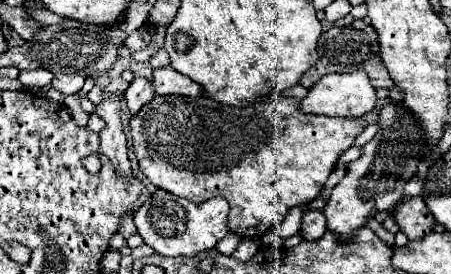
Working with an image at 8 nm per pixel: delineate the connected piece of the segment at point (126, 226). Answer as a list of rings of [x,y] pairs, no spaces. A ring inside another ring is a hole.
[[[124,213],[124,219],[120,219],[118,233],[122,237],[130,237],[130,235],[136,233],[136,225],[134,225],[134,219],[132,219],[132,213]]]

